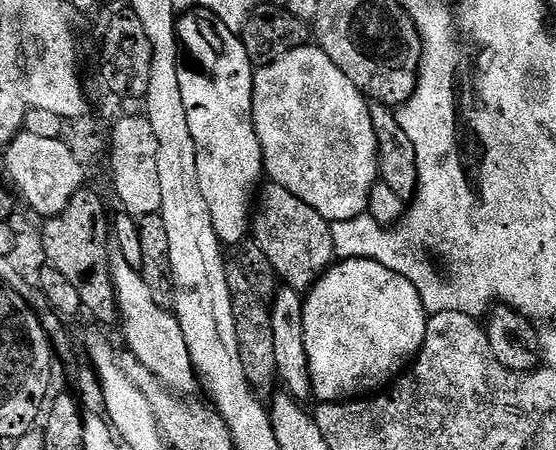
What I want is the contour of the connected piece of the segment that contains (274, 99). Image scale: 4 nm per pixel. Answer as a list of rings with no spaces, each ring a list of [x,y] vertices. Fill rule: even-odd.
[[[319,46],[295,48],[282,54],[282,58],[255,69],[252,78],[252,121],[256,124],[256,133],[260,139],[260,145],[264,148],[264,171],[271,183],[282,186],[286,190],[290,190],[290,194],[302,198],[302,202],[306,202],[306,206],[318,210],[318,214],[322,214],[322,218],[326,218],[329,222],[352,220],[355,216],[367,213],[368,196],[372,193],[372,185],[378,180],[374,122],[370,118],[370,110],[364,93],[358,86],[354,86],[354,82],[350,82],[350,78],[346,78],[346,74],[342,74],[342,70],[338,70],[338,66],[334,66],[334,62],[330,62],[328,55]]]

